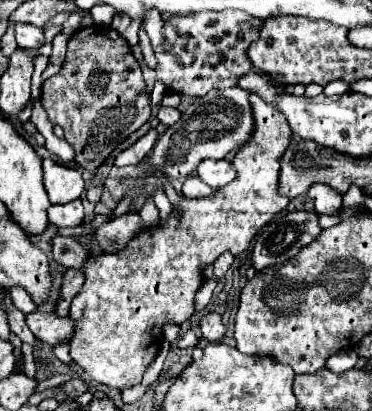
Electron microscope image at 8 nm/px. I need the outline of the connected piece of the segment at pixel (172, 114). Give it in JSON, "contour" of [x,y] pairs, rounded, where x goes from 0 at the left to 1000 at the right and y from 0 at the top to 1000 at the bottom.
{"contour":[[[430,260],[425,265],[425,275],[419,275],[419,285],[446,304],[446,309],[457,309],[457,304],[468,304],[478,290],[484,290],[484,270],[478,265],[457,265],[457,260]]]}

